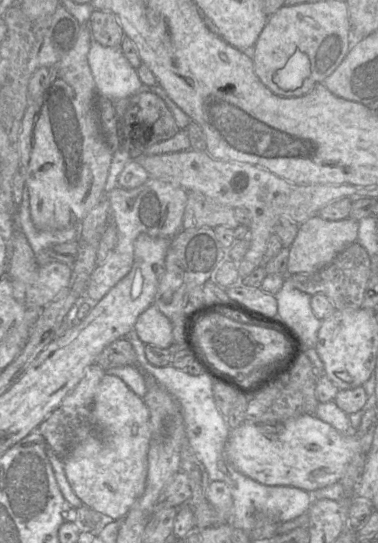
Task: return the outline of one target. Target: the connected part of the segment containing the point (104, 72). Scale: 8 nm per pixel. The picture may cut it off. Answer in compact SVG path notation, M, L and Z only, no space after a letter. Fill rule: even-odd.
M92 38L88 53L88 63L93 74L97 94L105 96L111 100L113 104L119 100L129 99L137 93L151 91L165 101L180 130L185 130L192 122L191 118L168 96L167 92L159 84L148 86L140 80L137 69L127 60L121 46L105 47Z

